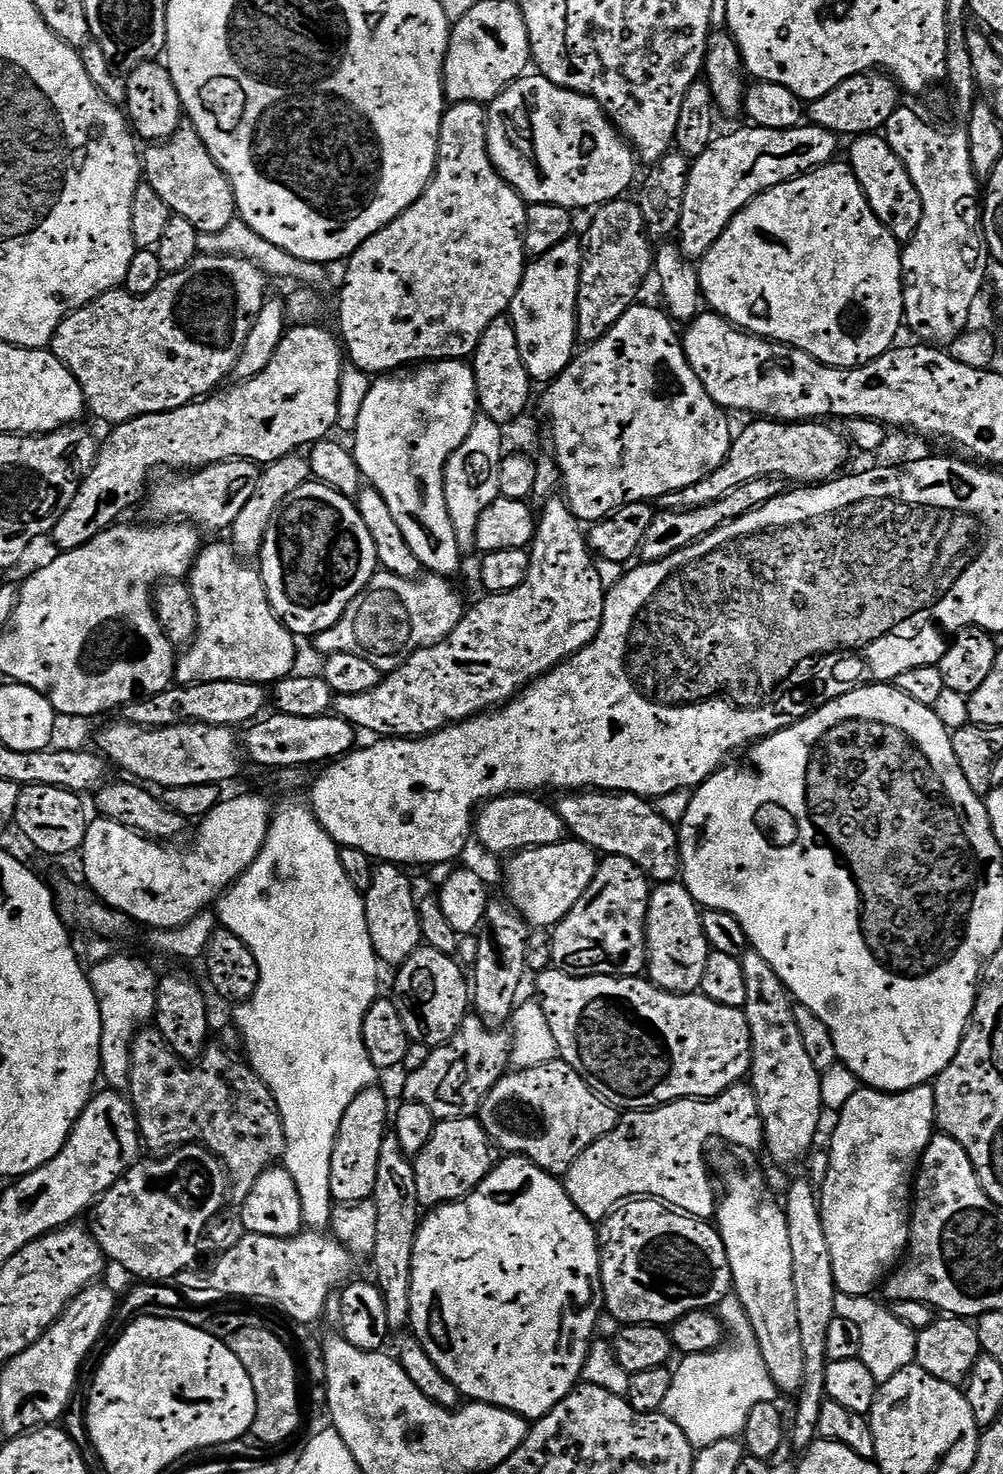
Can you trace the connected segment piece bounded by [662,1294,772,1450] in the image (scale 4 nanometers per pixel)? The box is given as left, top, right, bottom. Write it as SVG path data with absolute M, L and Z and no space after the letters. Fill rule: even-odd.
M735 1294L725 1296L718 1306L718 1315L733 1344L721 1346L715 1352L684 1356L681 1364L675 1365L662 1409L663 1415L680 1427L696 1450L714 1442L737 1439L743 1433L746 1418L750 1418L750 1410L765 1403L764 1395L772 1384L770 1370L766 1370L760 1345L756 1343L754 1326L739 1298Z

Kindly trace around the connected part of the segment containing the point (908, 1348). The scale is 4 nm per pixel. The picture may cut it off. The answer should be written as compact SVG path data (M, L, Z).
M846 1296L836 1297L836 1315L842 1318L850 1318L850 1322L858 1325L858 1331L862 1333L862 1350L860 1360L874 1374L877 1385L887 1382L898 1374L898 1370L906 1370L916 1359L917 1333L906 1322L902 1322L895 1316L891 1307L882 1305L872 1296Z

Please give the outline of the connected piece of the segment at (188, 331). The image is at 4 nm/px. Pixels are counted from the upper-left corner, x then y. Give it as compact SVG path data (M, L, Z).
M197 255L196 259L190 262L190 266L186 266L186 270L165 275L160 285L154 290L150 290L150 294L132 296L126 290L113 290L103 292L98 299L90 301L84 308L75 309L61 320L58 330L52 335L50 350L74 374L74 378L80 384L80 389L84 395L87 411L93 412L98 419L105 420L108 426L125 424L128 420L146 414L169 412L207 397L213 390L221 387L219 384L227 375L230 376L233 373L236 362L246 344L246 338L250 338L250 330L254 330L254 322L258 322L260 317L260 311L266 299L264 283L266 283L264 271L257 264L252 264L240 256Z

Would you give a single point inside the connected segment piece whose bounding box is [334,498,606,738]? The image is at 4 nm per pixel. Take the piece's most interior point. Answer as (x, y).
(502, 644)

